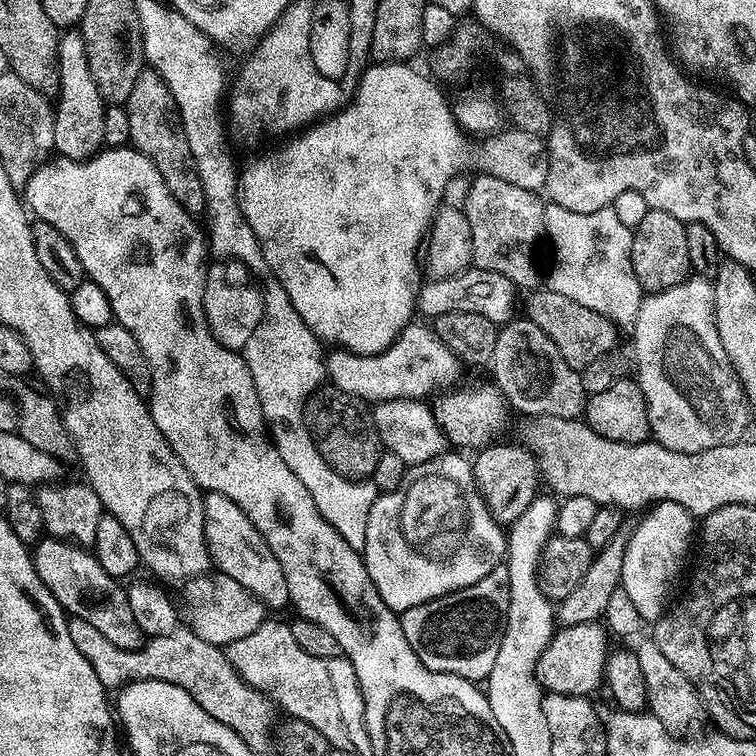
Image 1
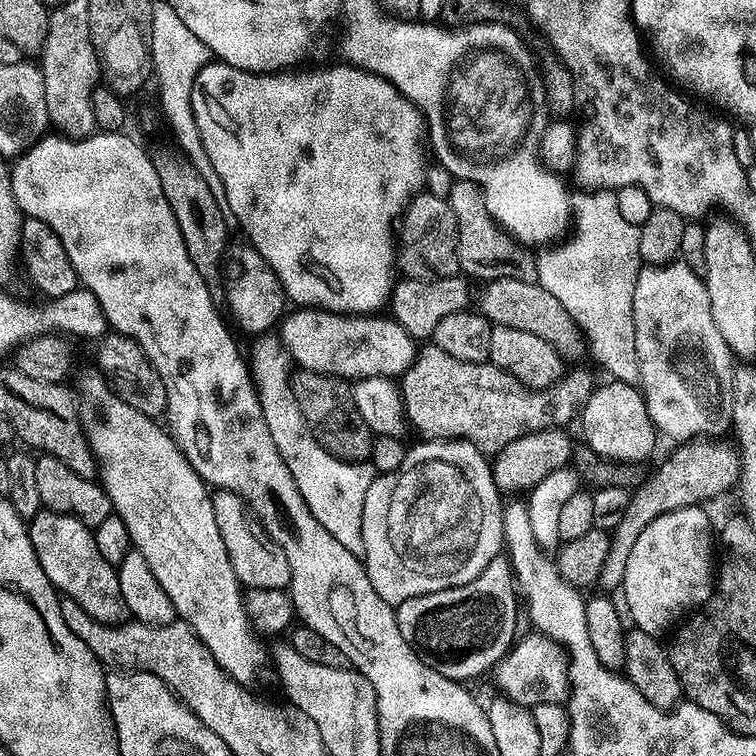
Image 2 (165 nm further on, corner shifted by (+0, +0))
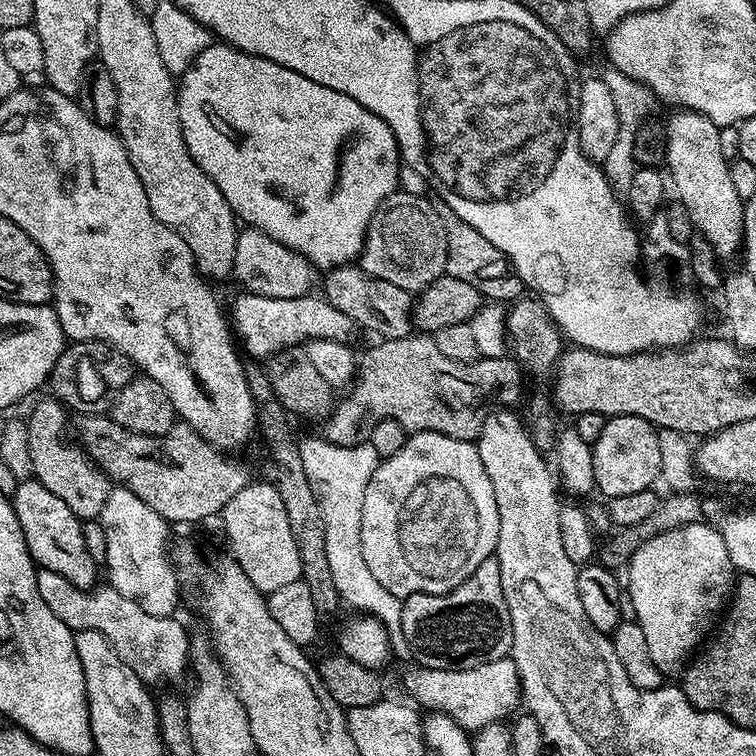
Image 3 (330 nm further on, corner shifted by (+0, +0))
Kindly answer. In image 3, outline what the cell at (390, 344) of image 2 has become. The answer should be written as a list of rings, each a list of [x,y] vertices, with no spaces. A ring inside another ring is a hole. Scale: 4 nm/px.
[[[244,292],[233,302],[232,312],[230,308],[230,324],[242,348],[244,343],[243,351],[257,356],[260,362],[267,361],[283,348],[294,348],[304,341],[344,340],[344,332],[354,328],[342,310],[334,310],[328,300],[316,294],[298,298],[262,298],[253,292]]]

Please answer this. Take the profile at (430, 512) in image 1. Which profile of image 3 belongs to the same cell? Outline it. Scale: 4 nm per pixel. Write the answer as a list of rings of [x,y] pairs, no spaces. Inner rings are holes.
[[[413,432],[402,446],[402,450],[398,450],[398,454],[381,459],[380,465],[376,467],[370,478],[370,486],[366,486],[366,498],[362,498],[362,558],[366,562],[366,570],[370,570],[374,578],[378,578],[378,586],[390,590],[390,594],[401,598],[414,594],[437,596],[454,590],[459,584],[465,584],[470,574],[474,574],[474,570],[478,570],[478,566],[482,566],[486,558],[494,555],[498,542],[499,521],[498,506],[494,502],[494,486],[486,474],[486,466],[482,466],[482,458],[478,454],[475,443],[470,440],[450,438],[446,434],[437,432]]]

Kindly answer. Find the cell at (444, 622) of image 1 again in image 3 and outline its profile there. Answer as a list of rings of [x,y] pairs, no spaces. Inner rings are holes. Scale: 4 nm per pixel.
[[[495,555],[486,558],[486,562],[482,562],[482,566],[478,566],[478,570],[474,570],[474,574],[470,574],[470,578],[465,584],[459,584],[454,590],[443,592],[435,596],[434,594],[414,594],[407,597],[403,601],[404,609],[402,610],[402,622],[400,629],[404,635],[404,643],[407,651],[416,655],[415,663],[422,668],[433,668],[434,670],[458,670],[459,668],[473,668],[482,662],[494,662],[495,660],[503,660],[511,653],[512,650],[512,623],[510,622],[510,610],[506,606],[506,598],[502,594],[502,570],[498,570],[498,562]]]

